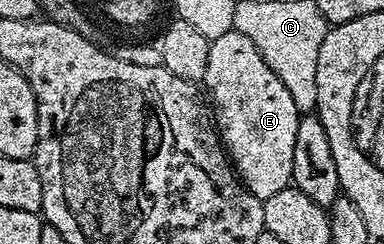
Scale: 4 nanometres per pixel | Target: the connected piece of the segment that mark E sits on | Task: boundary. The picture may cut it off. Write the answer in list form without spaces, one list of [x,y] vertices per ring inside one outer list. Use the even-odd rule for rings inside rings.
[[[232,30],[210,42],[203,87],[211,100],[211,111],[225,154],[245,188],[256,199],[264,201],[275,197],[279,189],[290,186],[295,129],[299,129],[301,115],[295,101],[291,101],[291,93],[287,93],[287,85],[283,85],[271,65],[263,61],[251,37],[243,37],[243,33]]]

